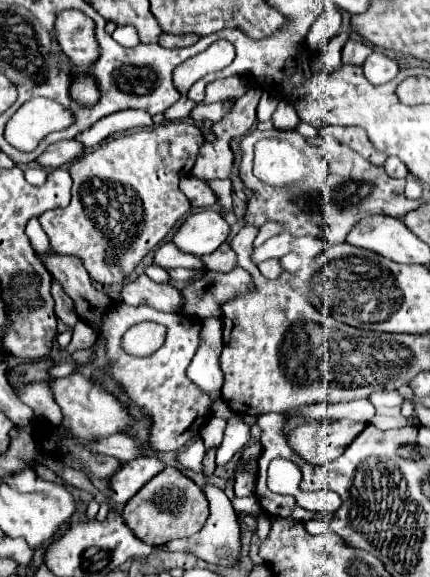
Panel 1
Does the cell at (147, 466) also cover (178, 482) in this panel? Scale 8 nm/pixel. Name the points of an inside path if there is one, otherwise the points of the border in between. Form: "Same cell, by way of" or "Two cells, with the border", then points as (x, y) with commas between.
Two cells, with the border (121, 507), (133, 498), (137, 492), (140, 492), (143, 486), (148, 485), (154, 477), (157, 477), (157, 474), (160, 474), (166, 466)

